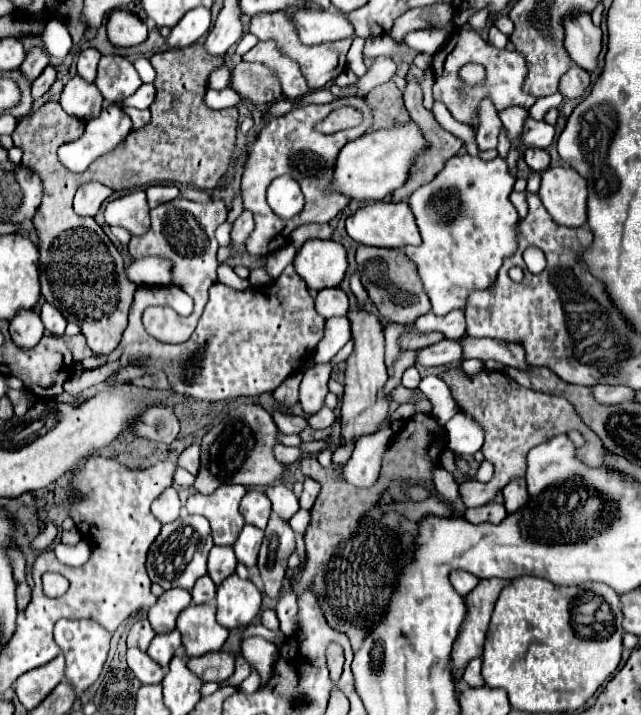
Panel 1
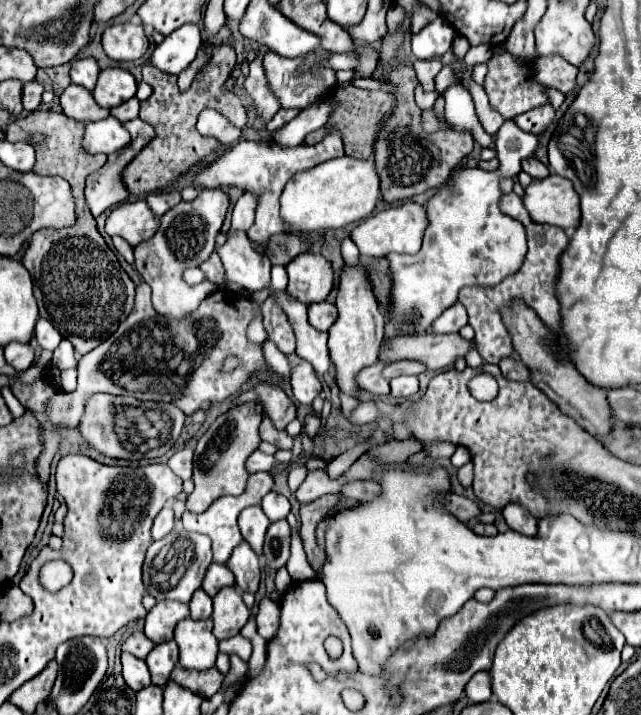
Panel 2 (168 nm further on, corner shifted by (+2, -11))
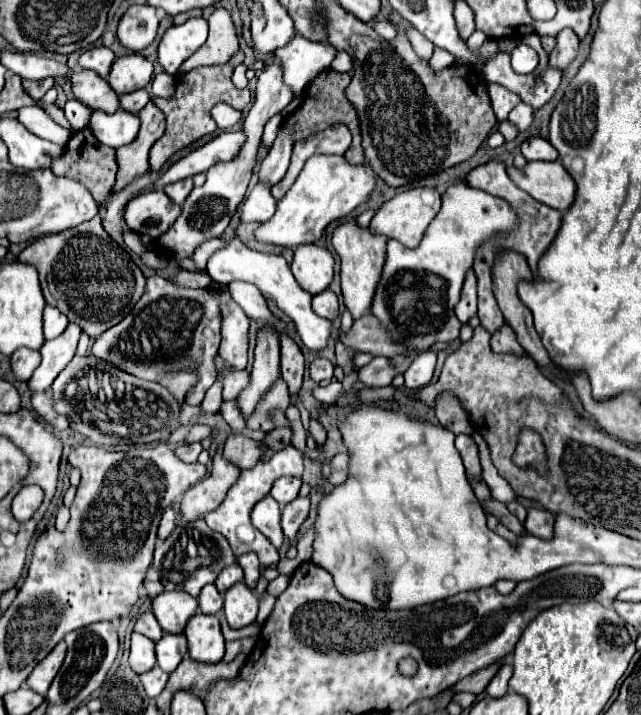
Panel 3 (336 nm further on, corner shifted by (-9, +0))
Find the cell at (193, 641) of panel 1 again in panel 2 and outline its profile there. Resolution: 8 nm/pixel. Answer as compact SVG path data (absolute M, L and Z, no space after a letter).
M186 618L176 626L174 640L180 648L180 664L188 670L208 670L216 662L218 640L212 634L212 620Z

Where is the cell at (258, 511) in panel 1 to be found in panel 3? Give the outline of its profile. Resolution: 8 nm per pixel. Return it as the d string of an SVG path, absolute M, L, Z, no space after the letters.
M269 495L265 499L261 499L253 511L251 511L251 521L253 525L279 549L283 543L283 533L281 533L281 509L277 505L275 499L271 499Z

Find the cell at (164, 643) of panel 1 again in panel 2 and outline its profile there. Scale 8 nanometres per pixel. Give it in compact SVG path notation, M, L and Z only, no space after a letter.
M174 640L156 644L154 650L146 658L146 664L148 664L150 674L152 674L152 684L164 688L176 662L178 662L178 646Z

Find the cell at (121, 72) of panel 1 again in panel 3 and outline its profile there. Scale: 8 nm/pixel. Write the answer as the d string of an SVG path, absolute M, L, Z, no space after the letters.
M133 53L113 61L107 81L111 83L117 95L123 95L123 93L143 89L151 81L151 75L153 75L151 61L143 55Z

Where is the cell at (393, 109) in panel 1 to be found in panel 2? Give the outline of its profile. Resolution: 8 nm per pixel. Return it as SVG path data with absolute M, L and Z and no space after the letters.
M352 84L348 86L336 86L330 94L330 98L336 98L338 100L338 106L332 110L328 122L320 128L320 130L314 130L306 136L304 144L312 146L314 142L320 142L324 138L324 134L330 134L332 130L338 130L338 134L342 136L344 140L344 150L346 150L346 156L350 158L370 158L372 156L372 150L374 150L374 140L376 140L376 134L378 134L378 128L382 126L382 122L388 118L388 114L392 112L394 108L394 96L388 94L388 92L382 92L382 90L362 90L362 88L356 88Z

